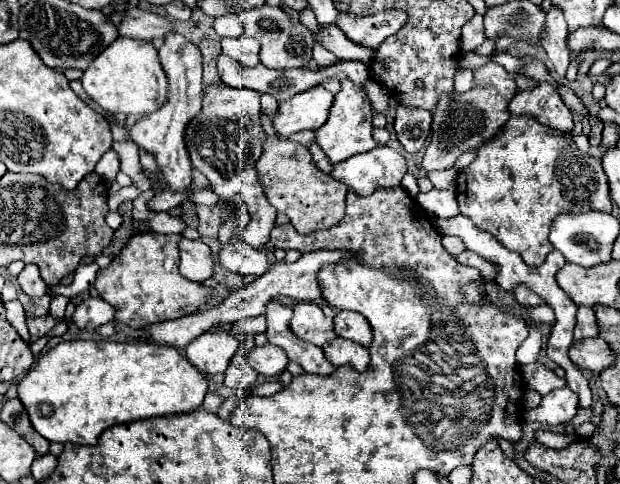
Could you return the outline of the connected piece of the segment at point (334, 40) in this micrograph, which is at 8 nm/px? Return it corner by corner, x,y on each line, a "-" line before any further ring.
324,25
324,27
320,27
320,31
316,31
312,35
314,35
316,43
322,43
322,47
326,47
330,53
334,53
340,59
358,59
368,65
374,57
372,49
352,43
350,39
344,37
344,33
336,25

